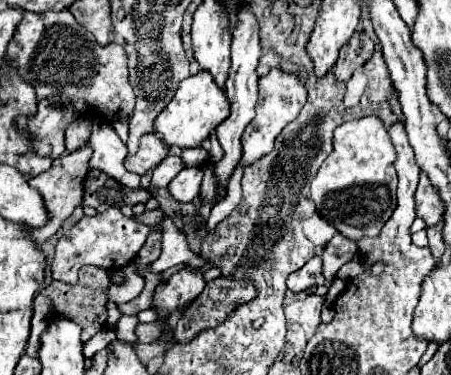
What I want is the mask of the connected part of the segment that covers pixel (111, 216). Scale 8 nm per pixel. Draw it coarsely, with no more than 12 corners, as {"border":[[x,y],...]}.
{"border":[[112,206],[84,216],[56,244],[52,278],[132,262],[148,226]]}

